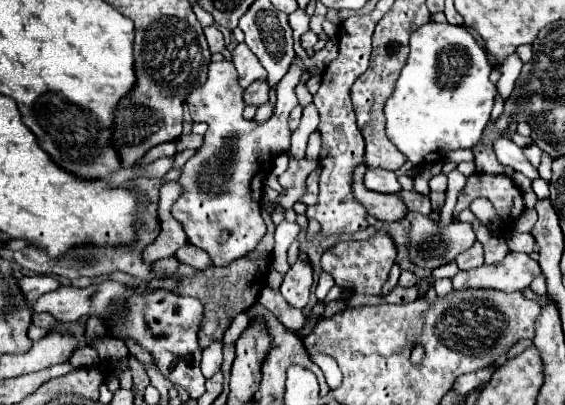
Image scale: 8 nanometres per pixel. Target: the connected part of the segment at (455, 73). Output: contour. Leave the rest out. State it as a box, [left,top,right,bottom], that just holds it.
[386,22,498,164]

